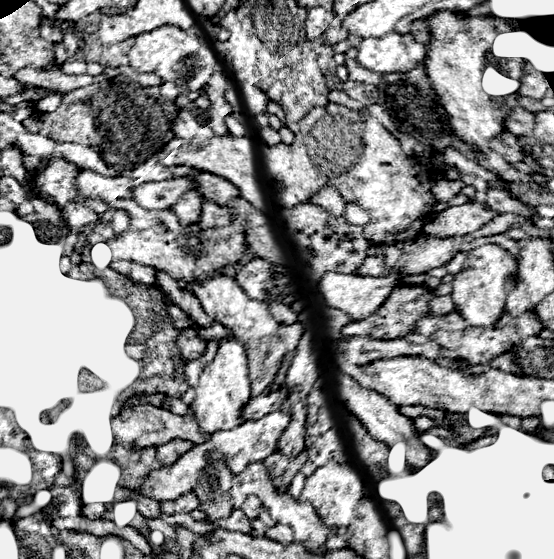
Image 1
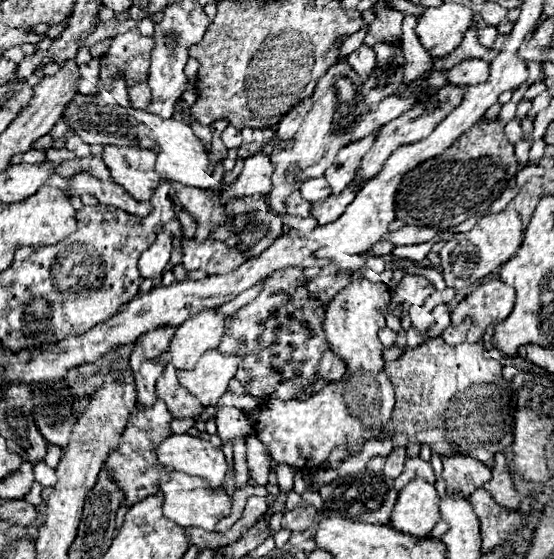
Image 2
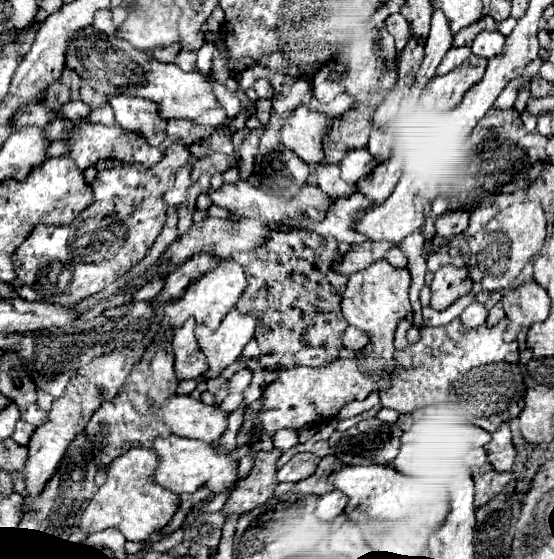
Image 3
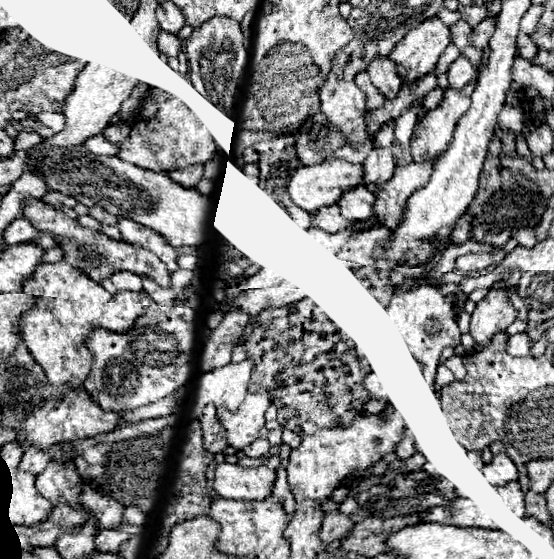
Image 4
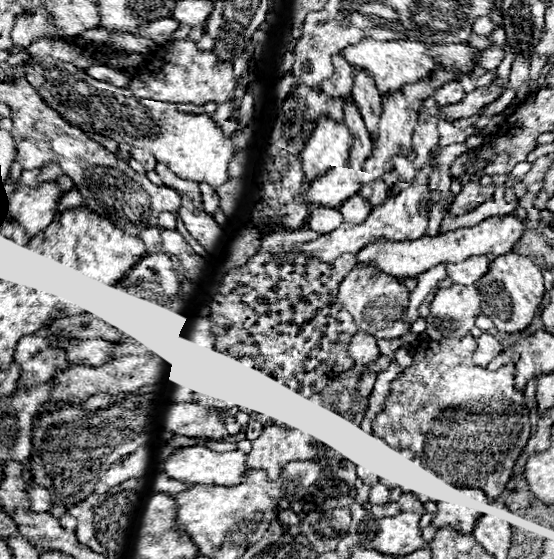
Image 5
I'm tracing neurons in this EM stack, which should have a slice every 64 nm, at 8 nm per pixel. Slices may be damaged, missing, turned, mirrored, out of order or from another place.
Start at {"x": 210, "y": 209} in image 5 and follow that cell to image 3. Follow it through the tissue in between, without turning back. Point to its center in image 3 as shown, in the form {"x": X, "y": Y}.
{"x": 177, "y": 128}

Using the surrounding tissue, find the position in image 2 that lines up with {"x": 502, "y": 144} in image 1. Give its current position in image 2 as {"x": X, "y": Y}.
{"x": 302, "y": 541}

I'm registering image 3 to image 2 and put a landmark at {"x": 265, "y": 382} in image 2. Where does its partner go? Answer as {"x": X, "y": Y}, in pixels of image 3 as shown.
{"x": 282, "y": 347}

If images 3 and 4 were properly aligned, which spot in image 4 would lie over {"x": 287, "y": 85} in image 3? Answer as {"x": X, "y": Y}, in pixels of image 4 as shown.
{"x": 271, "y": 151}

